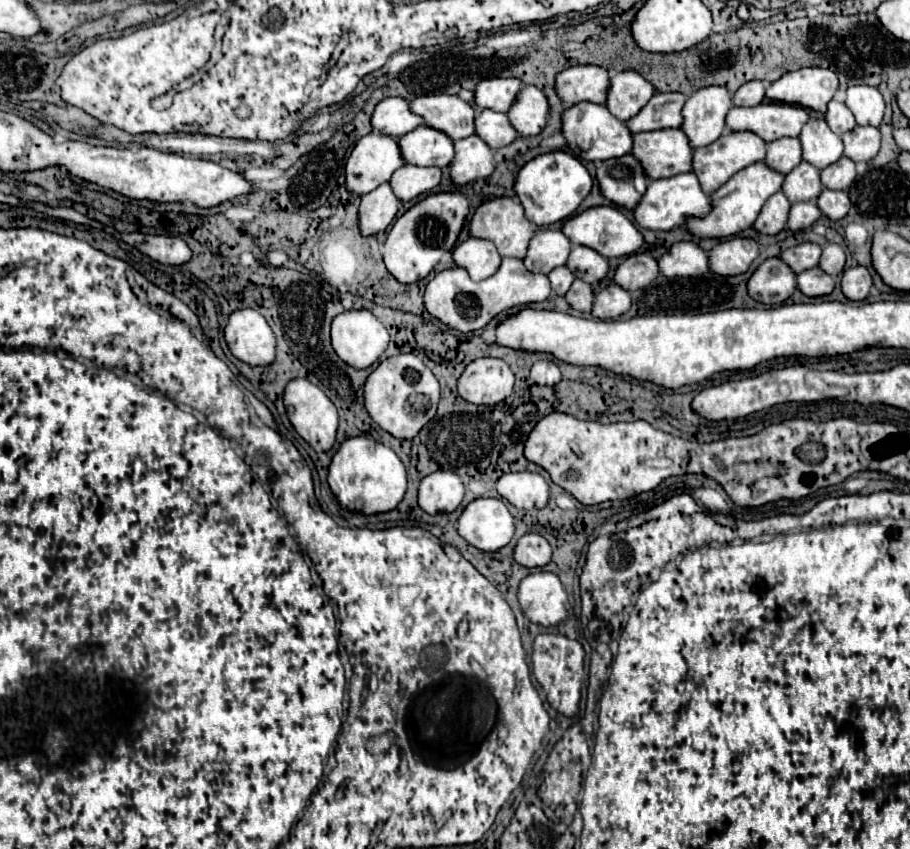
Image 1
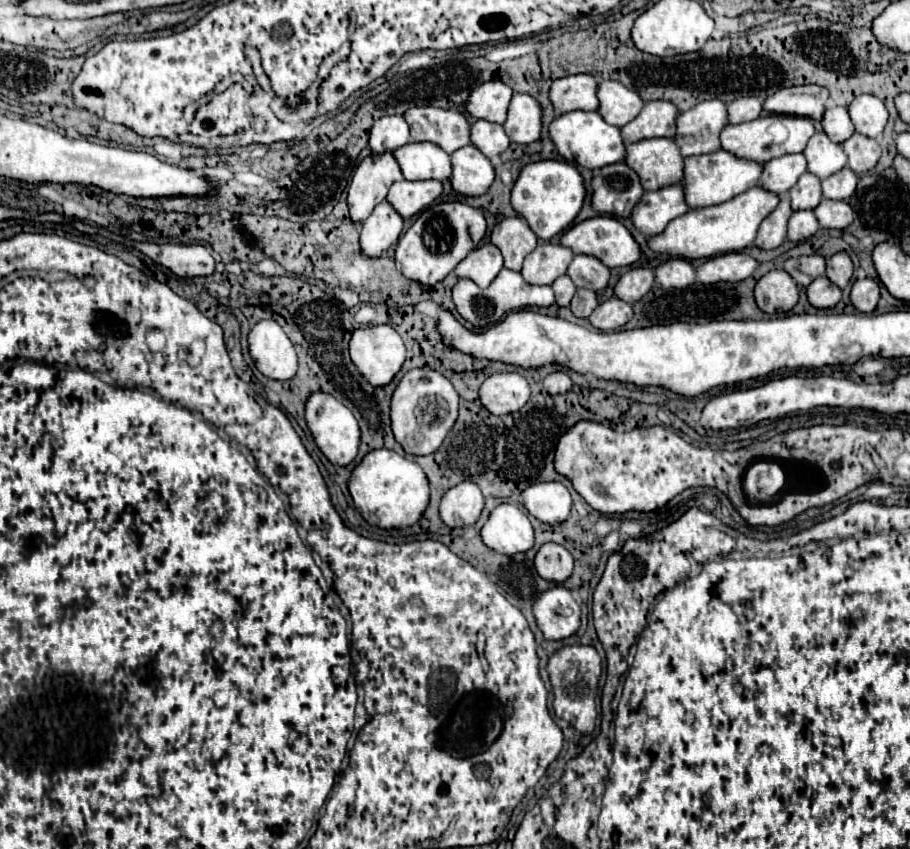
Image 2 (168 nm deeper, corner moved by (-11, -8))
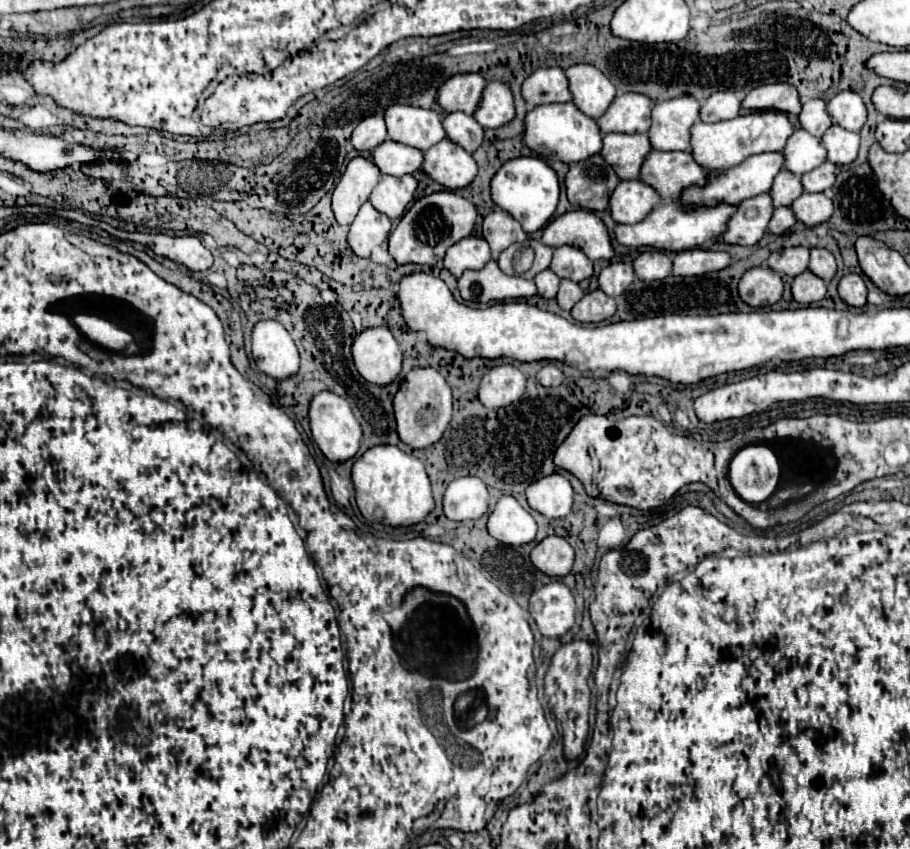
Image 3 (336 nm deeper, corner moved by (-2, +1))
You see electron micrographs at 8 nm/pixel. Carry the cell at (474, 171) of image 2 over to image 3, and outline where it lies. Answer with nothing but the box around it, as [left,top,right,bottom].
[421,139,477,189]

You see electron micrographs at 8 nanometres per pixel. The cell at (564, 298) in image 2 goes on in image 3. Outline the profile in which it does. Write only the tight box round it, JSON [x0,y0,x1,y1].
[535,269,559,299]

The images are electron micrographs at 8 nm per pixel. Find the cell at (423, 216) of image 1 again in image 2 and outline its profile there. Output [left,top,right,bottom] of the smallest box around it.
[396,202,486,286]

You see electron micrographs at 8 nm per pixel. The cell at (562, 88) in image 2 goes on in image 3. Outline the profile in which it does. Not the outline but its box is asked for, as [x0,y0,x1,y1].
[521,67,571,105]

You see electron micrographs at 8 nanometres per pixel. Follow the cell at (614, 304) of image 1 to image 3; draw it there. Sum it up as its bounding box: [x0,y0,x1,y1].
[571,289,615,323]

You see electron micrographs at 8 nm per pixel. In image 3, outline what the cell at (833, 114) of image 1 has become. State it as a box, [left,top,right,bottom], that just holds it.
[799,99,833,137]

